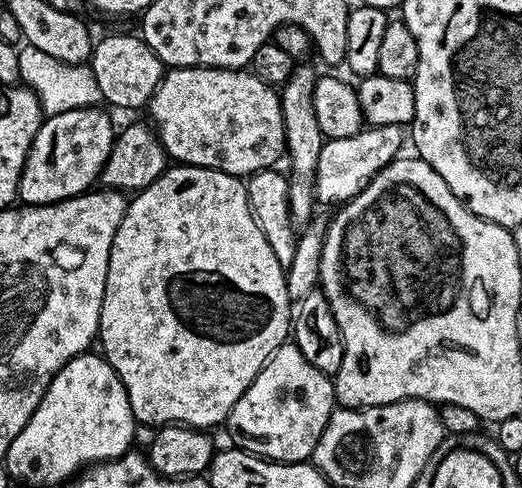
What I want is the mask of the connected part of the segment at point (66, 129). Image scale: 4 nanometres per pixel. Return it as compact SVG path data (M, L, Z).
M93 107L45 116L20 176L18 197L24 205L54 205L93 188L117 134L111 119L102 110Z

